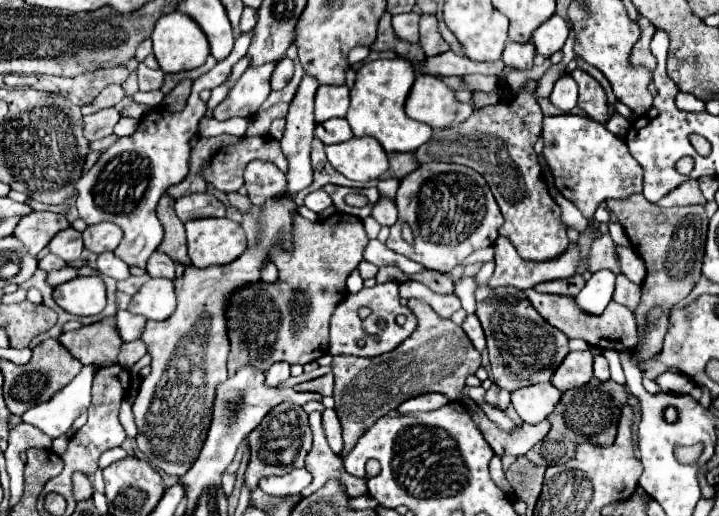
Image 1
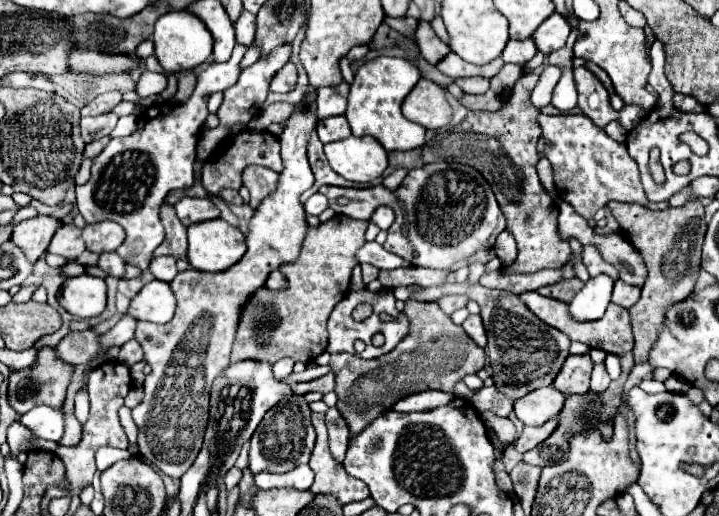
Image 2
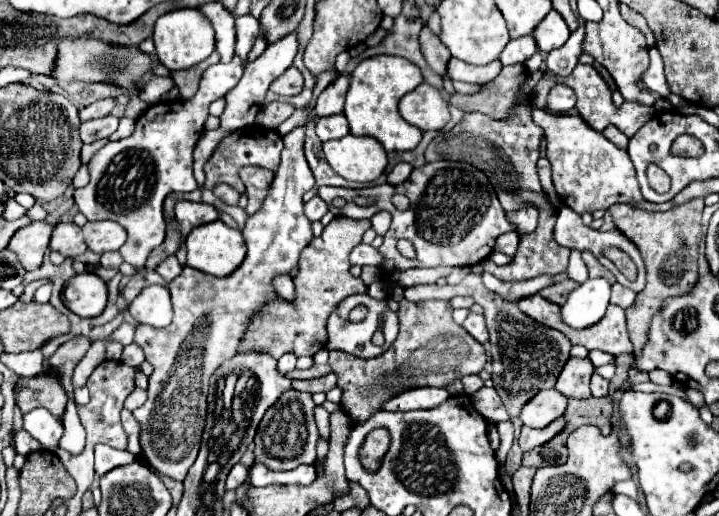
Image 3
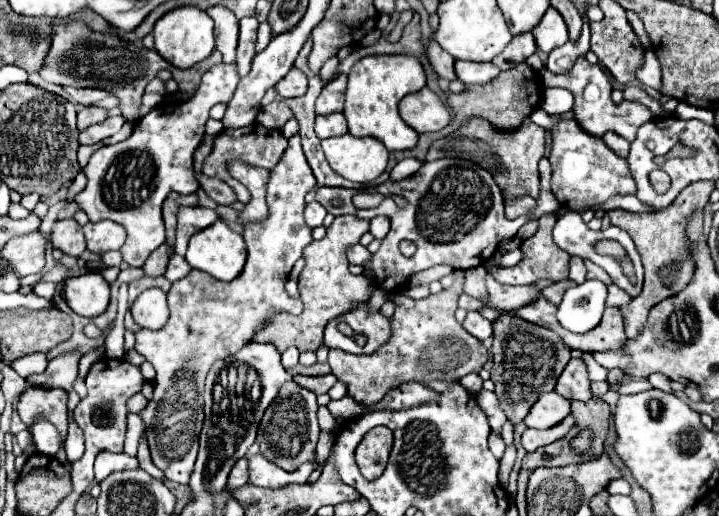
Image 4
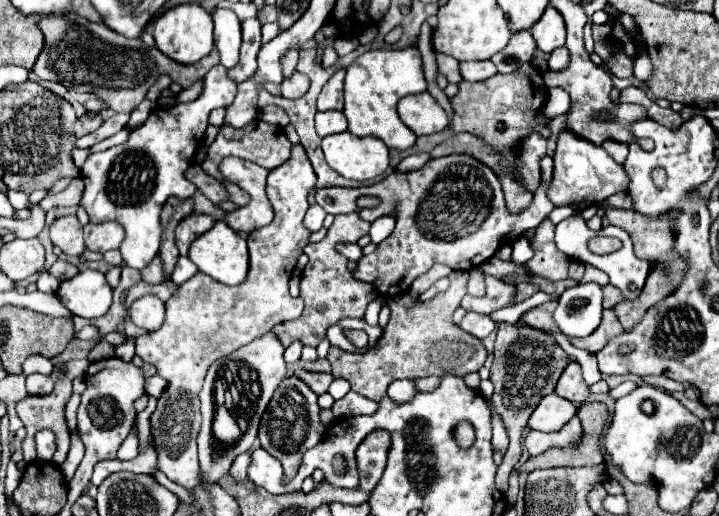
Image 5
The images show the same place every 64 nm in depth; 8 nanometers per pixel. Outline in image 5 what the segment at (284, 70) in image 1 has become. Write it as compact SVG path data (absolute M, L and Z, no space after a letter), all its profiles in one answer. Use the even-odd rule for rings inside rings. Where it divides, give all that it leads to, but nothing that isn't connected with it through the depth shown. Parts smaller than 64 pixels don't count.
M294 72L280 86L282 86L282 96L284 98L300 98L300 96L304 96L304 92L308 92L308 76L304 76L300 72Z

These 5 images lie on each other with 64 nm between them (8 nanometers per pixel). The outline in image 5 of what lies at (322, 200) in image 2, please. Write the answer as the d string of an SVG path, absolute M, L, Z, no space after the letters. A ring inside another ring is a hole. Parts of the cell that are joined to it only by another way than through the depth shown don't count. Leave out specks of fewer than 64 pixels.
M318 204L310 206L310 210L306 212L306 218L304 218L304 226L308 228L308 232L318 232L322 228L322 222L326 218L326 212L324 208L320 208Z

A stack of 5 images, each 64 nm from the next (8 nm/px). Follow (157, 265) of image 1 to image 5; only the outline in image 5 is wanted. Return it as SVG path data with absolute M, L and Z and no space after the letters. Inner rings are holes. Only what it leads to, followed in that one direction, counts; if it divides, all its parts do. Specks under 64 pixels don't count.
M180 256L180 258L178 258L178 264L176 264L176 268L174 268L174 274L172 274L172 282L184 284L186 280L190 280L190 278L196 276L196 274L198 274L196 264L194 264L190 258Z

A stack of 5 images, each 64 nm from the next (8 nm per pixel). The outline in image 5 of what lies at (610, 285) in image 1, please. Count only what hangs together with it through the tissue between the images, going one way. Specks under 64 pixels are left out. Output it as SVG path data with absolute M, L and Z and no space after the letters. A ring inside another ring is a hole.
M578 284L568 288L554 310L554 322L566 336L590 336L600 326L602 288L598 284Z

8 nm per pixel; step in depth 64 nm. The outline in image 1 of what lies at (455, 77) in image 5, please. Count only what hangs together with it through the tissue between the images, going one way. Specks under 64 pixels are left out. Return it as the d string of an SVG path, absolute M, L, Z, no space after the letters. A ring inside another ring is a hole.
M422 14L422 18L420 18L420 46L428 58L450 50L450 46L442 40L442 36L438 32L436 16Z

